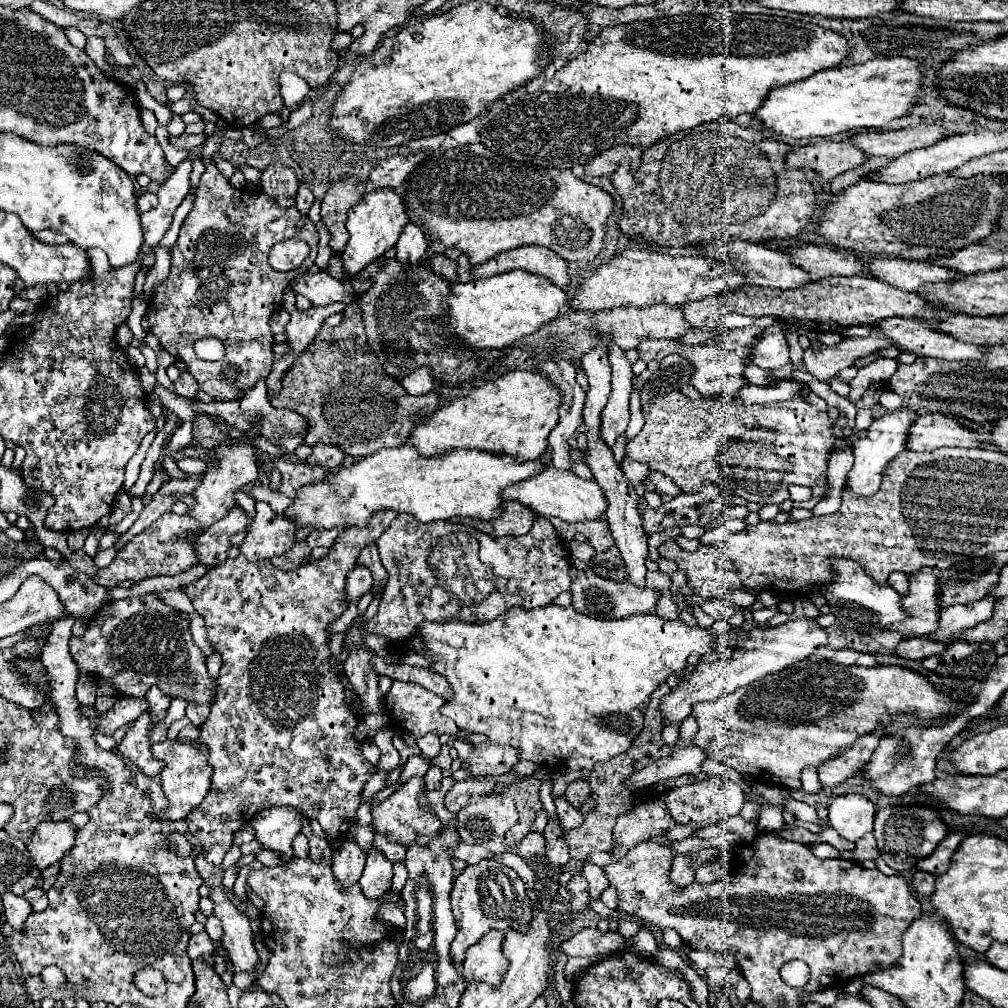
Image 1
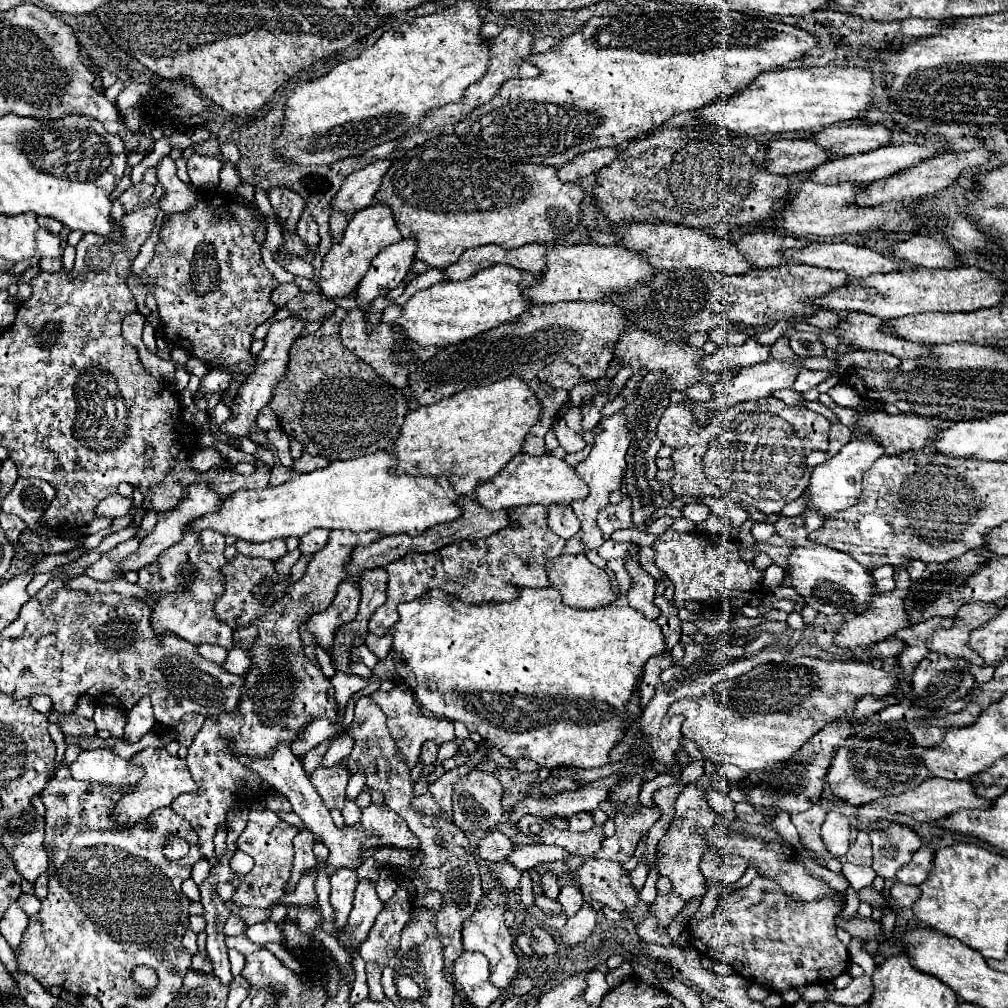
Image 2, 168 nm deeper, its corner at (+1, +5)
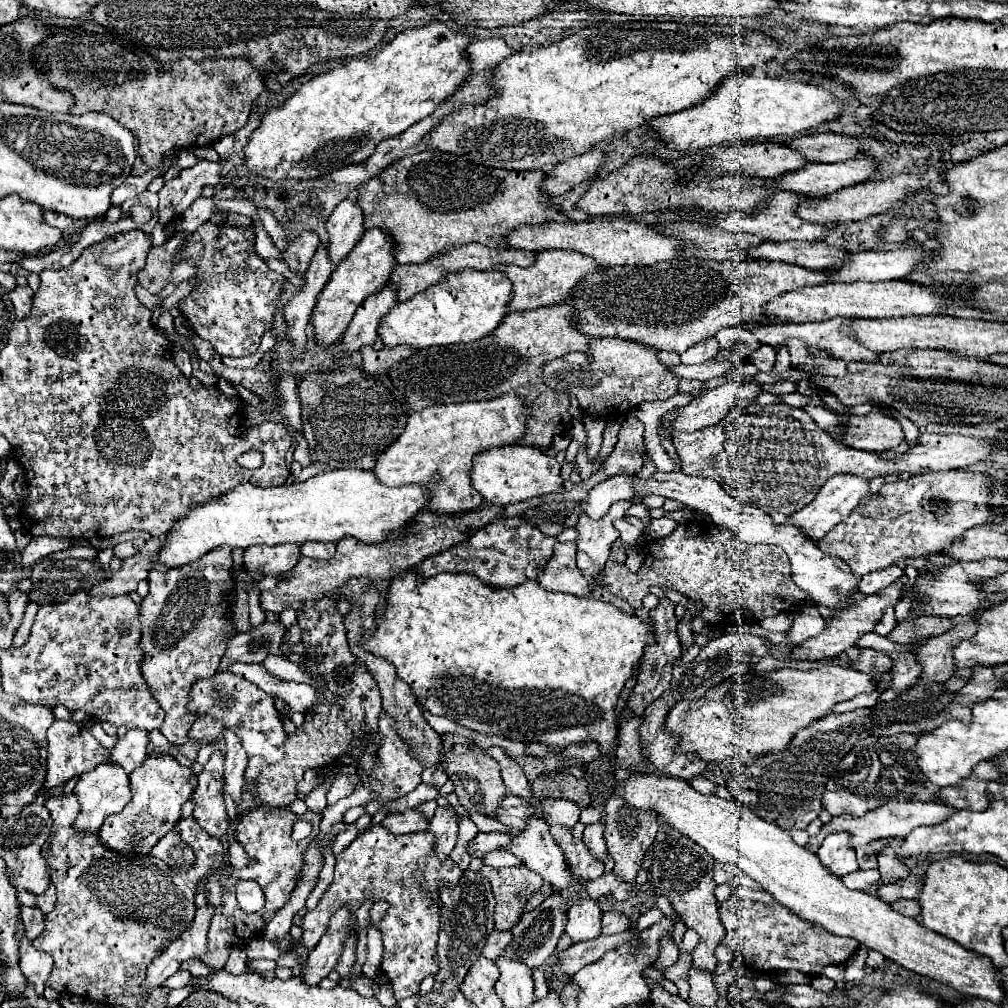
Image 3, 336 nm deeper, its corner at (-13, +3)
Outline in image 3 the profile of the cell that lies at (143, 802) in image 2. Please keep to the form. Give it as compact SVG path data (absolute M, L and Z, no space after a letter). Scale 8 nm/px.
M148 756L140 768L130 774L132 800L118 814L110 814L102 828L100 838L108 848L118 852L140 852L146 854L152 846L166 834L180 818L184 802L192 796L198 778L192 768L182 766L172 756Z

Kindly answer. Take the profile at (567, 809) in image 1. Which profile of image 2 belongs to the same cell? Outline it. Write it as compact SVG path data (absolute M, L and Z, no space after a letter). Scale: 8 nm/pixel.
M578 812L578 814L574 814L574 816L568 820L568 824L570 824L570 830L574 830L574 832L588 832L588 830L594 828L592 814L588 814L588 812Z

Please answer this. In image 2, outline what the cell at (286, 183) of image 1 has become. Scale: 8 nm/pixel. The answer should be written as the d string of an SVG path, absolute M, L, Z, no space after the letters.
M272 190L272 194L268 194L268 198L272 202L276 218L282 224L282 230L294 234L300 214L306 208L304 200L298 194L292 194L292 190Z

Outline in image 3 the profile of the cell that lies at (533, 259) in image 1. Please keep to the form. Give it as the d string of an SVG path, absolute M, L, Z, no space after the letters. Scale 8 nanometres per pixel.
M466 244L466 246L452 248L450 252L446 252L442 256L436 256L436 258L428 260L426 264L406 264L406 266L398 264L394 268L394 272L390 274L390 280L394 284L398 284L398 300L406 302L414 294L418 294L418 292L446 280L446 276L462 272L466 268L470 268L470 270L494 270L498 264L516 264L516 266L528 268L534 260L536 260L536 252L528 252L528 250L516 250L516 248L500 250L500 248L488 248L484 244Z

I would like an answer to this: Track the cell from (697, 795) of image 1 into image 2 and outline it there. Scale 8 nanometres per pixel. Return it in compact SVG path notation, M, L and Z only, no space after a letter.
M688 784L676 798L676 816L672 822L672 828L668 830L668 834L658 842L656 854L658 854L658 874L670 880L670 892L680 896L684 902L690 900L702 900L702 896L706 894L706 882L704 876L698 868L702 854L706 852L704 840L698 834L698 828L708 828L712 826L712 822L716 820L716 812L708 806L708 802L702 796L704 788L696 786L696 784Z

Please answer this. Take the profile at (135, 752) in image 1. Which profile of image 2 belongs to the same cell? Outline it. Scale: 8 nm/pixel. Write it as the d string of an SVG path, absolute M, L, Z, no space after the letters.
M96 748L92 752L80 752L76 762L70 764L70 774L74 780L130 788L140 782L144 770L140 766L132 766L130 760L124 760L110 750Z

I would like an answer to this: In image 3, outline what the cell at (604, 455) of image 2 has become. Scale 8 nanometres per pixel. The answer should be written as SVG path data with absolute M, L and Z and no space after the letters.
M636 498L630 500L620 500L610 506L606 516L602 520L592 520L590 516L582 514L578 520L578 550L576 550L576 560L578 568L584 572L584 576L594 578L606 564L610 556L612 544L618 540L618 530L614 528L614 520L626 516L626 510L636 504Z

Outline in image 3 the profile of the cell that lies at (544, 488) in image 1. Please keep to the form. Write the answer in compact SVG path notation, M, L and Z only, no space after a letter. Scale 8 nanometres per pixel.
M504 446L480 452L472 466L472 486L484 496L486 502L496 506L508 506L514 502L524 502L534 496L564 492L564 478L560 474L560 464L554 456L548 456L532 446Z

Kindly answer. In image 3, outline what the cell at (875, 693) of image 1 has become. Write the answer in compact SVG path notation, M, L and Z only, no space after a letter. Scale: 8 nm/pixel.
M842 666L750 672L724 680L696 702L676 702L666 718L666 728L680 736L678 752L698 752L706 762L732 760L736 764L750 764L758 756L786 748L800 728L808 728L814 720L832 714L838 702L876 688L878 682L872 676Z

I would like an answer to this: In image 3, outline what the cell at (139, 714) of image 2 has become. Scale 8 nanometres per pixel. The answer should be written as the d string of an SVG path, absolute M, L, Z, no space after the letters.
M128 730L126 736L110 750L110 758L106 762L122 766L128 774L134 772L134 768L138 768L148 756L148 738L148 732Z

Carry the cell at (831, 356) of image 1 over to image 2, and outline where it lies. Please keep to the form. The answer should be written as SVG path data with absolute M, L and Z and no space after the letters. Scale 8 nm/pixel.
M766 362L766 364L756 364L750 368L744 368L738 372L738 376L728 378L728 380L718 380L716 384L710 386L710 390L714 392L712 398L708 402L694 402L692 406L692 414L696 416L696 422L704 422L706 420L706 412L710 410L720 410L720 408L730 408L736 406L738 402L746 402L746 400L762 400L768 398L772 394L772 390L782 390L782 388L792 388L798 372L802 368L792 366L788 362Z

